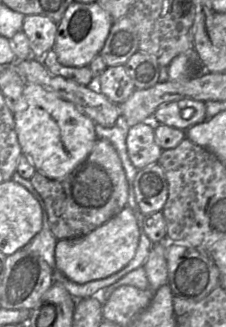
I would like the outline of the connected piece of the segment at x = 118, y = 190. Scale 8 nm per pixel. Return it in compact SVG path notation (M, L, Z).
M98 138L87 158L63 180L52 180L36 171L30 182L44 201L50 230L57 240L80 238L93 232L127 206L128 182L117 151L107 139Z

